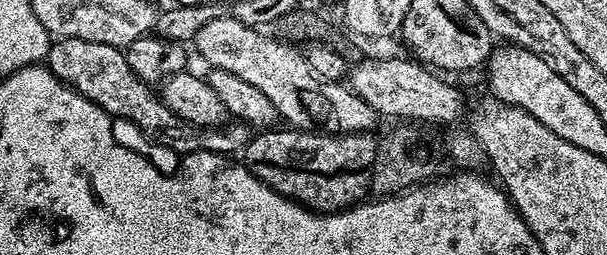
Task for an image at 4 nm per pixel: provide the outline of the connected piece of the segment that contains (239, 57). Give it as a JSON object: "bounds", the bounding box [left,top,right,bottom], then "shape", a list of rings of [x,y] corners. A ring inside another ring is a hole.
{"bounds":[194,16,378,134],"shape":[[[221,16],[210,20],[206,28],[196,33],[194,47],[196,46],[197,52],[209,62],[209,67],[234,72],[234,76],[247,80],[264,95],[270,96],[270,100],[274,100],[274,108],[278,108],[281,119],[289,127],[325,134],[362,134],[377,129],[375,126],[378,115],[374,108],[370,108],[370,104],[366,104],[366,100],[359,98],[347,85],[322,80],[322,76],[318,76],[318,72],[314,72],[314,68],[309,64],[308,55],[303,49],[297,48],[287,40],[276,38],[271,38],[263,29],[242,24],[242,20],[237,18]]]}

